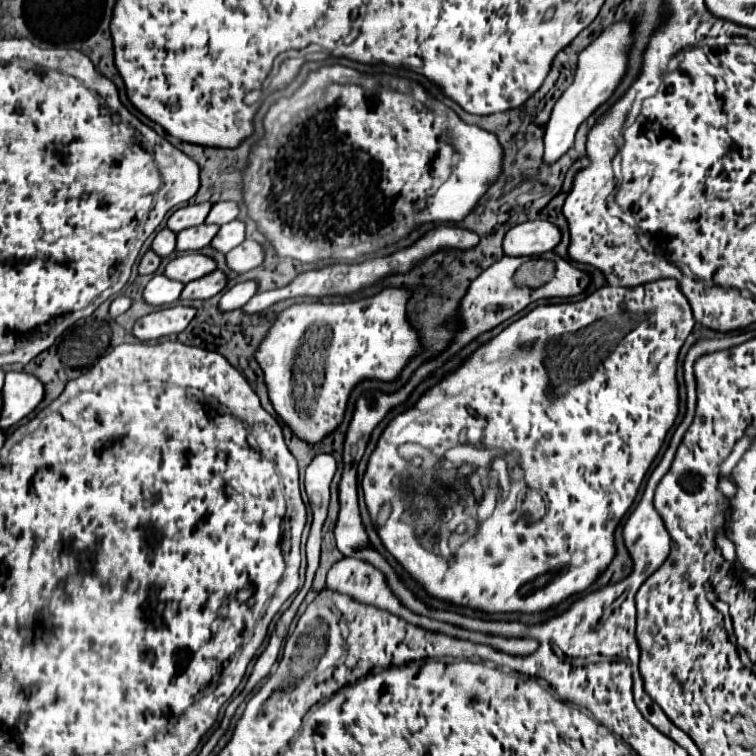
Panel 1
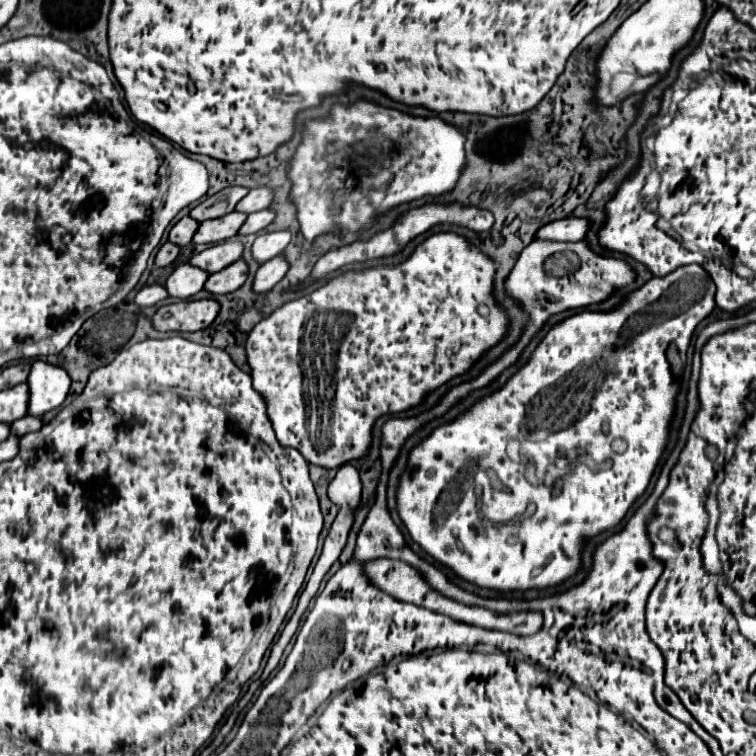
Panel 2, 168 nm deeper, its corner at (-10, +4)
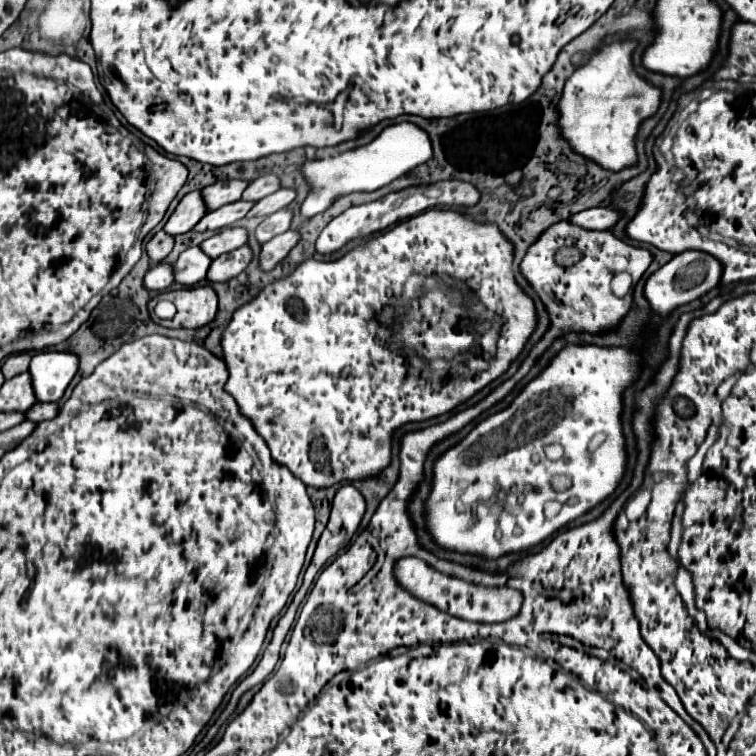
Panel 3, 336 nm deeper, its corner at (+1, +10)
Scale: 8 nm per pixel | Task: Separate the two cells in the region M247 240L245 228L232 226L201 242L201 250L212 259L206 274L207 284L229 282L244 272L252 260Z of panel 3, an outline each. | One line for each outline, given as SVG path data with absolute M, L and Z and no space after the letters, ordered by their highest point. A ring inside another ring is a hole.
M228 227L220 230L214 236L210 236L201 242L200 248L211 259L218 258L222 254L233 252L233 249L246 245L248 233L245 228Z
M249 245L233 249L233 252L212 259L206 274L207 284L229 282L244 272L251 260L252 249L249 249Z

